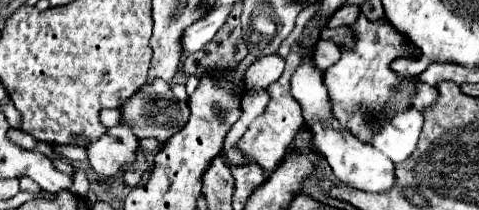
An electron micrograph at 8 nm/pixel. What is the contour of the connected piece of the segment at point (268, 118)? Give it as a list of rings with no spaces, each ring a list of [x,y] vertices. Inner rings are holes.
[[[297,49],[289,53],[289,59],[287,59],[287,65],[285,65],[285,71],[283,75],[279,77],[279,81],[271,83],[267,89],[269,89],[269,95],[271,95],[271,101],[265,109],[263,115],[259,115],[247,129],[247,133],[243,135],[243,139],[237,143],[237,147],[257,165],[261,165],[263,169],[275,169],[277,163],[285,157],[285,153],[289,151],[289,145],[295,137],[295,133],[301,129],[303,125],[303,115],[301,115],[301,107],[297,101],[293,101],[291,97],[291,89],[289,89],[289,75],[293,75],[295,69],[301,63],[301,50]]]

